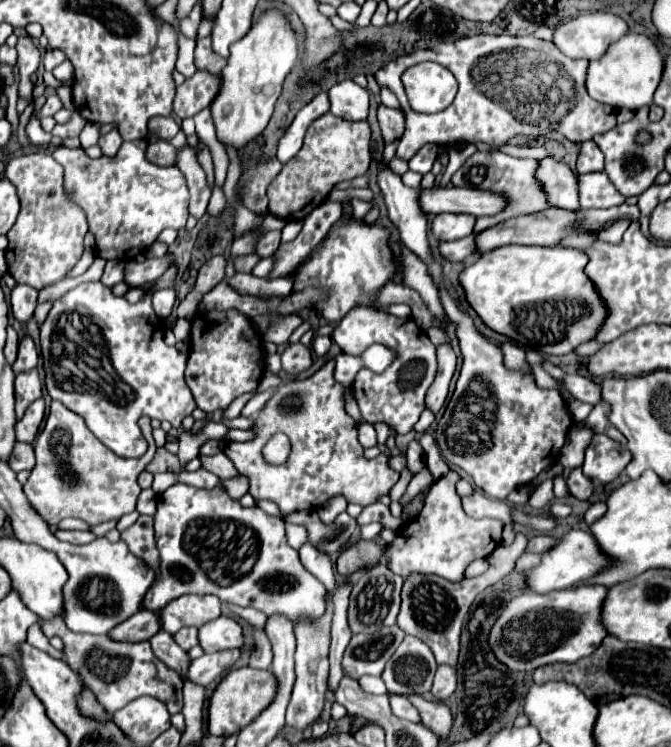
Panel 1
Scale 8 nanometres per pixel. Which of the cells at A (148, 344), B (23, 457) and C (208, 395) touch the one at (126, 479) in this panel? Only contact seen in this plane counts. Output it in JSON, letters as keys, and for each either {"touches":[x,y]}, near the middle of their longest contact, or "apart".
{"A":{"touches":[100,440]},"B":{"touches":[35,457]},"C":"apart"}

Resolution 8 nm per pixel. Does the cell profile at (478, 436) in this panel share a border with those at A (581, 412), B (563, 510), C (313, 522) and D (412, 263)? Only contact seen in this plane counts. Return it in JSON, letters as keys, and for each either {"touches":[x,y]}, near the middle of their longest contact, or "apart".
{"A":{"touches":[569,412]},"B":"apart","C":"apart","D":{"touches":[440,300]}}

